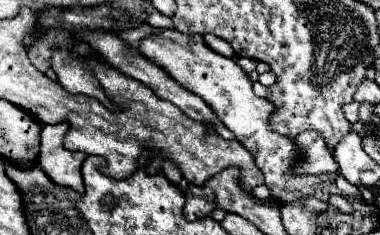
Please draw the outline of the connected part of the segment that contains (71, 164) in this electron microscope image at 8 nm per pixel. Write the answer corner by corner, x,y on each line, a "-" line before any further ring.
69,123
57,125
43,125
41,127
41,151
39,151
39,165
43,171
59,185
73,187
75,191
83,193
83,177
81,165
85,161
85,153
69,151
63,147
63,139
69,131

